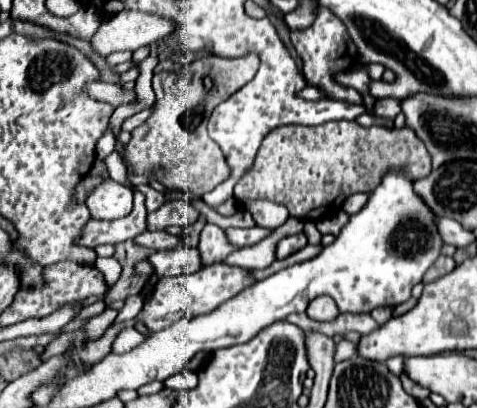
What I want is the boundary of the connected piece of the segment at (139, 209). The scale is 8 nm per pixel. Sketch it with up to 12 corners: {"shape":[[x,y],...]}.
{"shape":[[134,194],[128,216],[112,222],[90,220],[78,244],[134,238],[146,230],[144,194]]}

